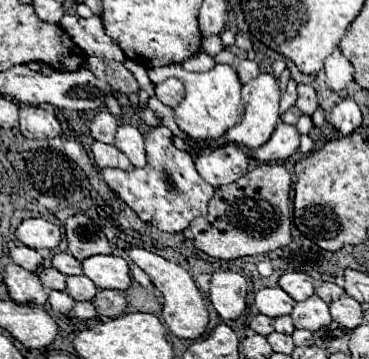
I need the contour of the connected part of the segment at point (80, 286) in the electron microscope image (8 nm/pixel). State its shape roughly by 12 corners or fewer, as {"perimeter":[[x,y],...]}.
{"perimeter":[[87,275],[67,277],[75,301],[91,301],[97,287]]}

